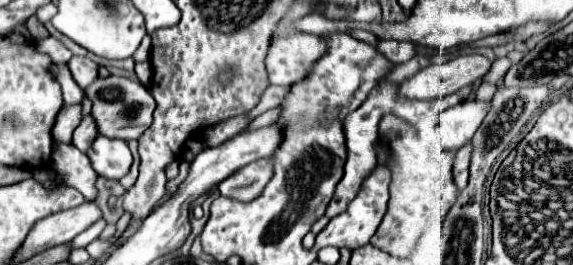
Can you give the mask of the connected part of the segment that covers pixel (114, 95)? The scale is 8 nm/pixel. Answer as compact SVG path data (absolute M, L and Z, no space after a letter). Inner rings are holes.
M110 75L106 79L96 79L84 93L94 103L92 105L92 117L96 119L98 131L104 137L132 141L132 139L138 139L152 123L152 113L156 109L156 101L150 95L150 91L138 81Z

